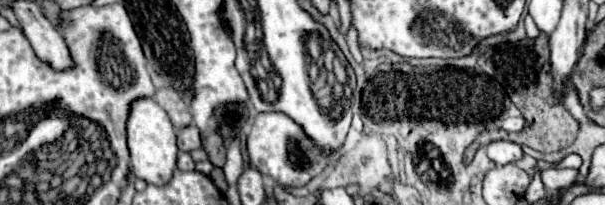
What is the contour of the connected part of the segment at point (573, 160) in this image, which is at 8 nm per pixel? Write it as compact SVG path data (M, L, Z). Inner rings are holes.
M569 153L569 155L565 155L561 161L557 161L557 163L541 163L539 167L543 167L543 169L565 169L565 167L571 167L571 169L579 169L581 167L581 157L577 155L577 153Z

